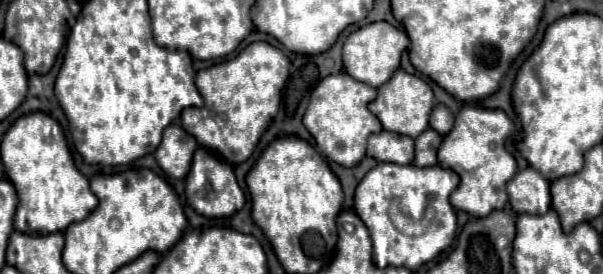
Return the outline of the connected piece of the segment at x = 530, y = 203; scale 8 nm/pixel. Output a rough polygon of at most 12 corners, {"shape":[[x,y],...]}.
{"shape":[[531,166],[507,182],[517,214],[551,208],[549,182]]}

